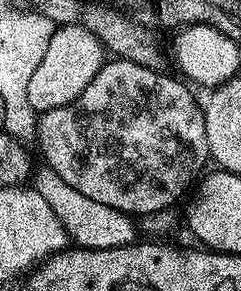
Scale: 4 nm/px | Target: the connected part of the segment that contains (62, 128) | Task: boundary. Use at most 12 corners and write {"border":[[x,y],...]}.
{"border":[[108,59],[39,114],[44,165],[129,215],[209,164],[179,76]]}

